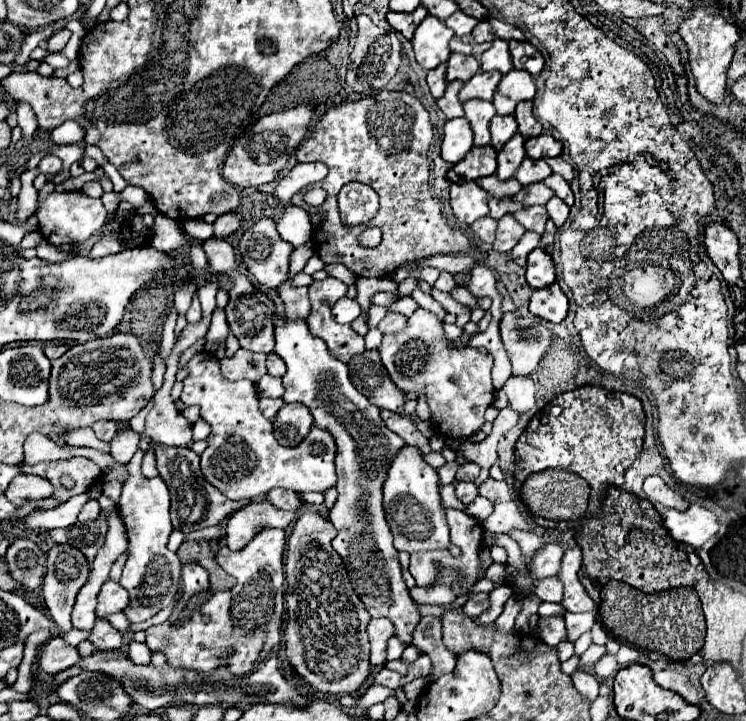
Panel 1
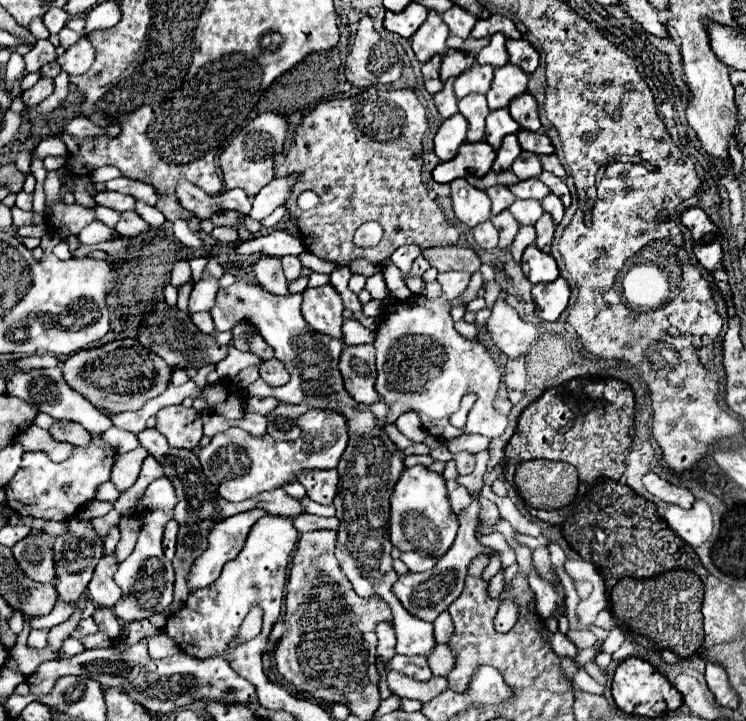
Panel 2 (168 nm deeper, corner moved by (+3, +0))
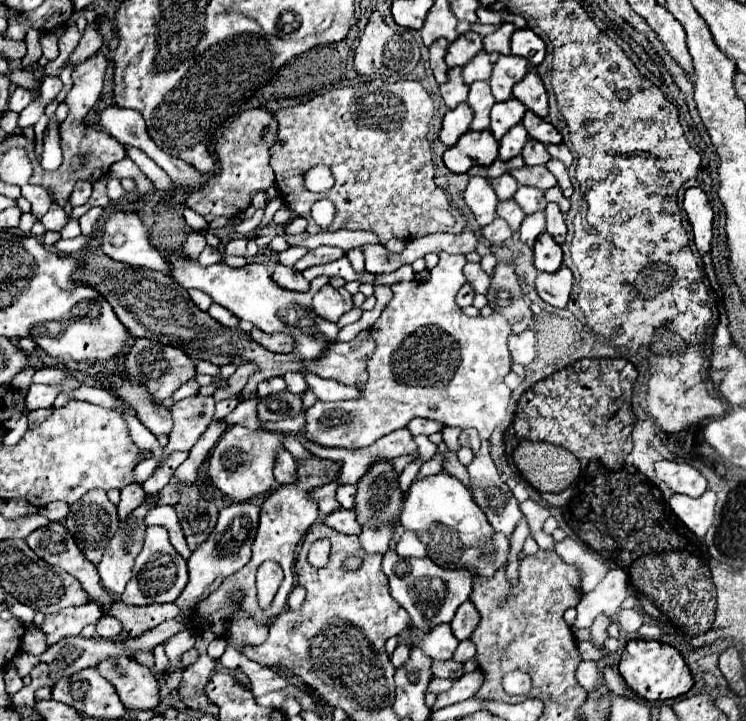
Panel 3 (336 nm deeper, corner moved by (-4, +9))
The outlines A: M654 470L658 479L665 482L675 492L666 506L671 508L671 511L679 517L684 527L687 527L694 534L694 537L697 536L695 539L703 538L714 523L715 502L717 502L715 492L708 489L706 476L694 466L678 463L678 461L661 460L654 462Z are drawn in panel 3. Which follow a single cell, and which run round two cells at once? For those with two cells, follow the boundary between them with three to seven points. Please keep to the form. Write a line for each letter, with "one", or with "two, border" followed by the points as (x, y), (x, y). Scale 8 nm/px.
A: two, border (708, 489), (697, 497), (684, 493), (675, 493)

